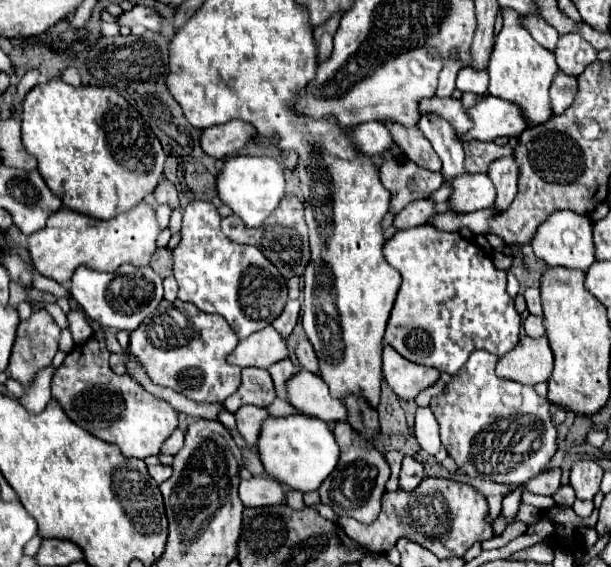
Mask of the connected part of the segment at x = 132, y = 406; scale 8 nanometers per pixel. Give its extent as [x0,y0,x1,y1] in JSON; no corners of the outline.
[52,330,178,460]

